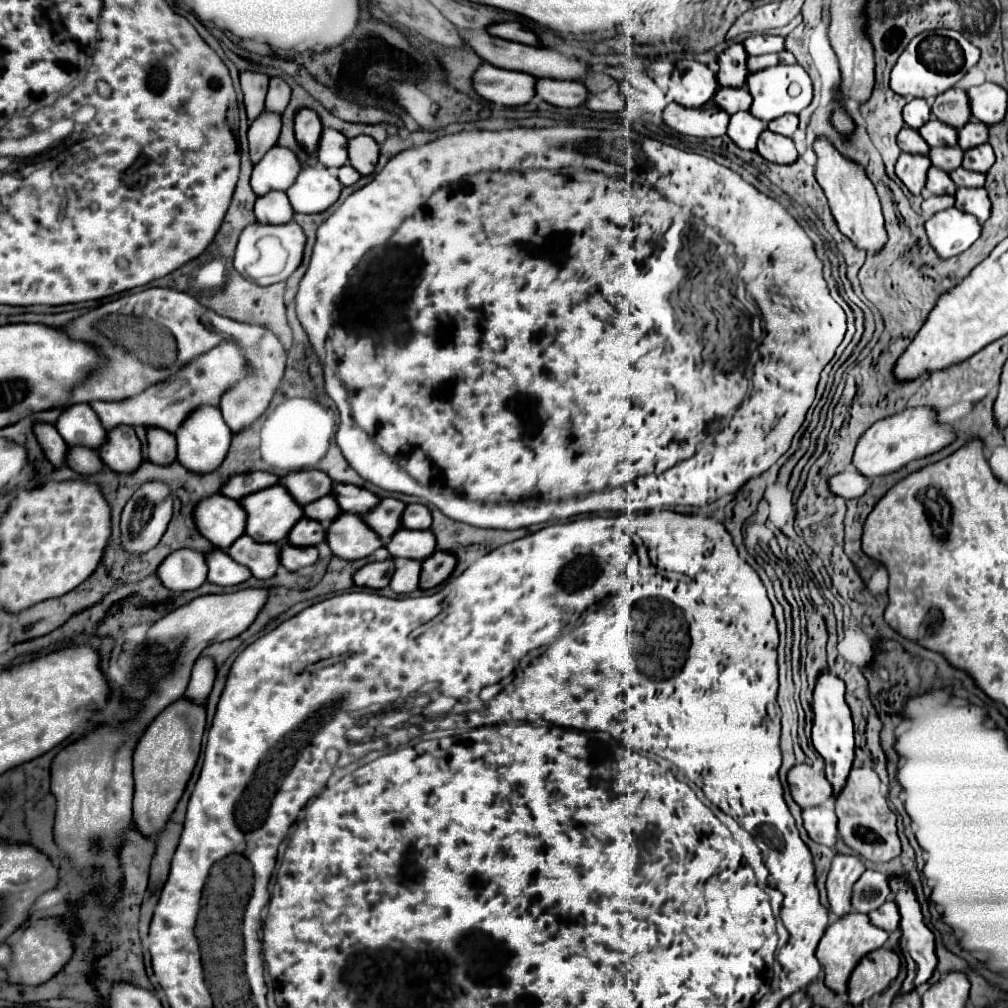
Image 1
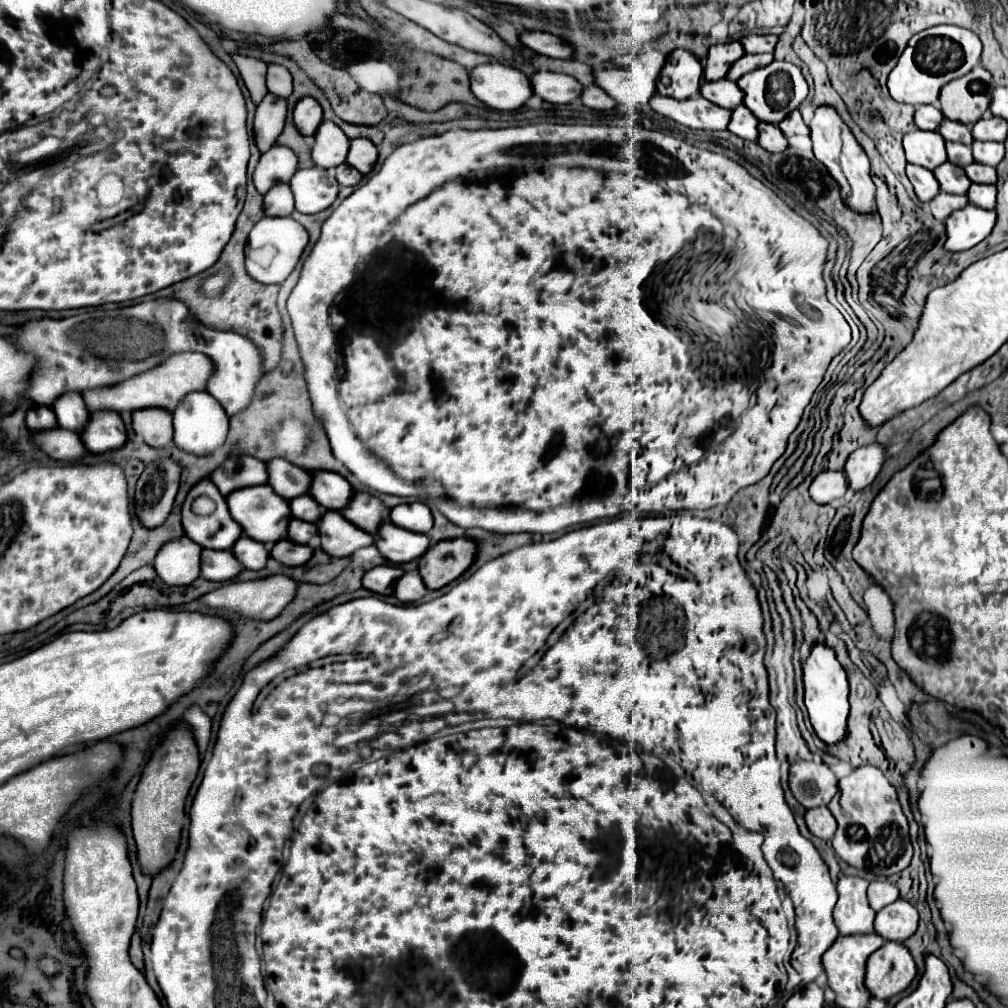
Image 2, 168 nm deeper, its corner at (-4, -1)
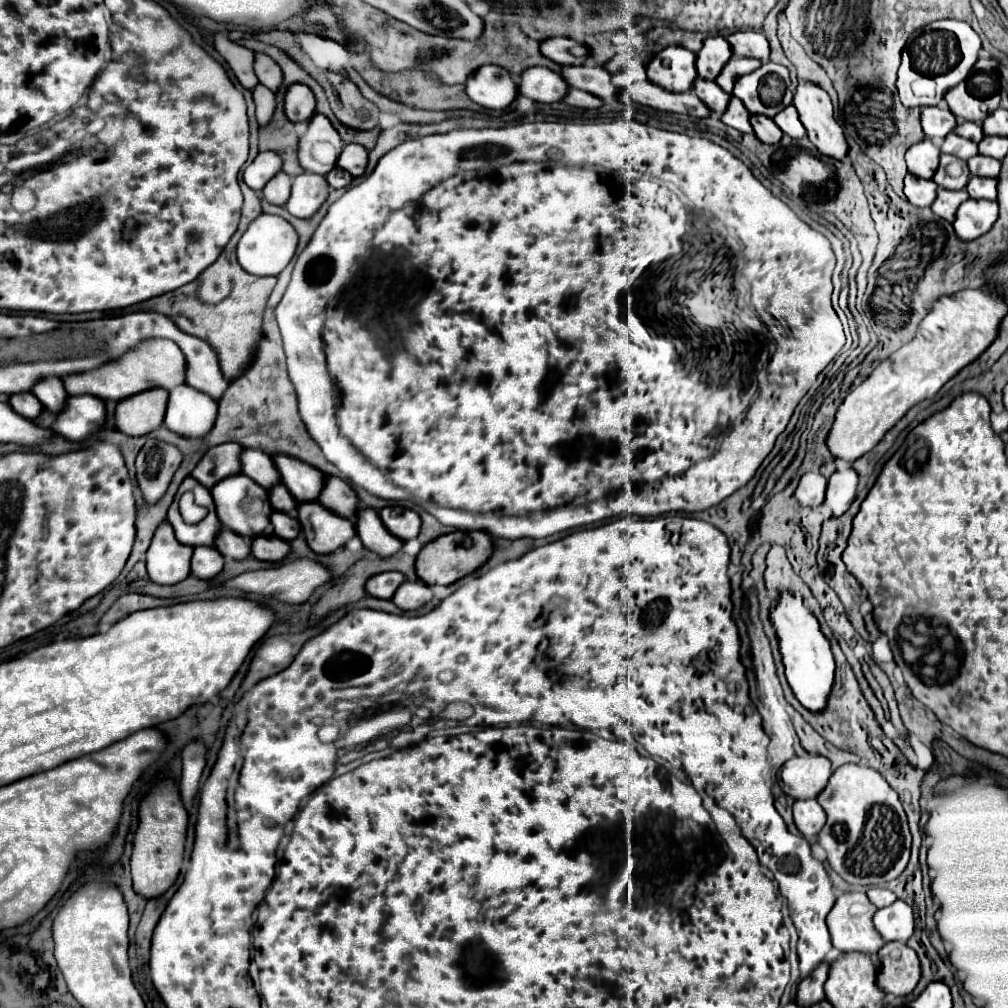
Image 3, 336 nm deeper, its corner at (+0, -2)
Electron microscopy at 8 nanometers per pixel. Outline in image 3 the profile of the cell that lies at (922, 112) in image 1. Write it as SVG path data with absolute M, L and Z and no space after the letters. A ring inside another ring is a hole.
M924 107L920 121L926 137L934 143L942 143L942 139L956 127L956 117L948 109L940 107Z

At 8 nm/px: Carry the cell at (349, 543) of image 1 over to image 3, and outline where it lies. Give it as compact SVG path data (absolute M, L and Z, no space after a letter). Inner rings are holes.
M314 501L314 503L300 503L298 505L298 521L302 523L302 531L306 535L306 541L308 541L310 549L314 553L320 553L320 555L334 553L336 549L344 547L356 535L354 523L350 519L340 519L332 511L326 511L326 507L322 507L318 501Z

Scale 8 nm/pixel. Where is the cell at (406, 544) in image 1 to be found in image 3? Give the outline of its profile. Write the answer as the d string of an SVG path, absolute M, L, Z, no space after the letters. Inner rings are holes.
M374 509L358 511L356 531L358 531L358 537L362 539L364 547L380 557L392 557L404 547L402 539L396 539L394 535L390 535L390 531L386 531L384 523L378 517L378 511L374 511Z

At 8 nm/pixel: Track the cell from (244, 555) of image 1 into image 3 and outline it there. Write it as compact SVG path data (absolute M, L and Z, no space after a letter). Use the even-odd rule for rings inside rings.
M220 531L218 539L216 539L216 549L228 557L228 559L248 559L250 557L250 539L242 537L242 535L234 535L232 531Z

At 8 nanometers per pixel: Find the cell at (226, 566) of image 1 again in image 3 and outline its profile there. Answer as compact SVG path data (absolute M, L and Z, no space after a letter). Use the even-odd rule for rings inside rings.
M196 547L192 555L192 575L198 579L210 581L214 579L224 567L224 557L214 547Z

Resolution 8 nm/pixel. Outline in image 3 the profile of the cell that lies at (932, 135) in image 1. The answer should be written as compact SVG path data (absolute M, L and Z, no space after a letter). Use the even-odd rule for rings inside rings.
M958 121L954 133L960 135L960 137L964 137L964 139L970 139L970 141L974 141L974 143L980 143L982 137L984 137L984 135L982 135L982 125L970 123L970 121Z

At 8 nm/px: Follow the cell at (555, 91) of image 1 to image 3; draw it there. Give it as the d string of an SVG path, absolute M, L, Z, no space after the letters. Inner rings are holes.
M530 67L520 75L520 95L526 95L538 103L556 103L562 101L568 93L568 83L562 75L546 67Z

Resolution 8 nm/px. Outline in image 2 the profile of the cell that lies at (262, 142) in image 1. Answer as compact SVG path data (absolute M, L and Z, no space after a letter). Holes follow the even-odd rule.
M266 94L264 100L258 104L256 118L254 118L254 136L260 152L266 152L270 146L276 144L286 120L286 100L274 94Z

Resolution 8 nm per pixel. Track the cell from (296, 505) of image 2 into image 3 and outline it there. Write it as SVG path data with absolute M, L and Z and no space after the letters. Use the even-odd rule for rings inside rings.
M282 483L278 487L270 489L270 503L272 503L274 511L282 511L282 513L288 513L288 515L294 515L296 507L298 507L298 501L292 499L290 491Z

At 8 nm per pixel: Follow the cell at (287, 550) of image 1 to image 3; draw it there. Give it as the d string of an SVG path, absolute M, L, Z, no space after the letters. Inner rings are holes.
M260 535L258 539L252 541L252 555L260 561L282 561L290 553L290 545L276 535Z

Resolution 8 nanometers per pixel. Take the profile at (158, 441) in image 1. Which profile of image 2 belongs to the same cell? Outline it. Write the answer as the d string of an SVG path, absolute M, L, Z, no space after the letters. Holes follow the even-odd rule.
M138 410L138 414L132 414L132 430L148 446L162 448L172 442L172 414L168 410Z

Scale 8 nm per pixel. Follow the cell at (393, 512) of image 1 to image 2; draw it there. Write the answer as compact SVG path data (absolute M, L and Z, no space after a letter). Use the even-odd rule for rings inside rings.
M354 492L350 502L340 510L342 516L354 522L358 528L376 536L378 526L384 518L388 518L388 508L368 492Z

